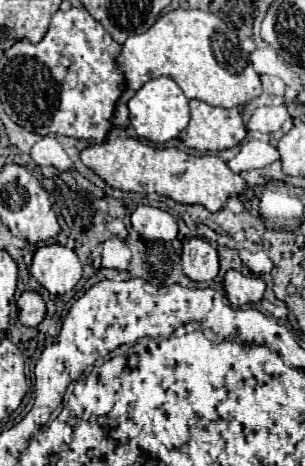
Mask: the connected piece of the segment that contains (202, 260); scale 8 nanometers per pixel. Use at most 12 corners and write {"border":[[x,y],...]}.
{"border":[[191,238],[181,254],[183,272],[211,282],[219,272],[217,250]]}

